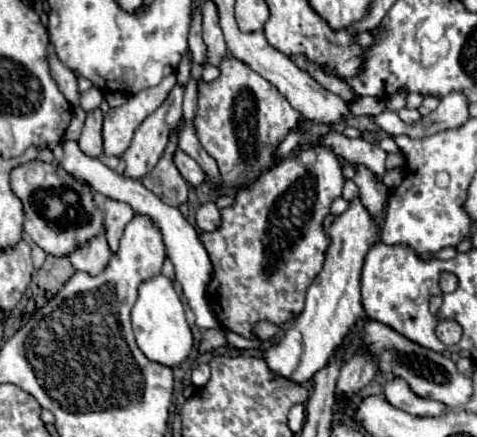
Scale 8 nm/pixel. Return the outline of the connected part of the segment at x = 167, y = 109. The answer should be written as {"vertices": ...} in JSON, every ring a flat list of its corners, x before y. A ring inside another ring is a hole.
{"vertices":[[176,85,176,89,172,89,172,93,168,95,168,99,150,117,146,117,144,123,136,129,130,147,122,155,122,159,126,163,124,173,122,173,124,177,140,181,146,173,150,173,156,167,158,159,162,157,162,153,166,149,166,143,168,143,168,137,170,137,172,129,178,125,178,121,182,117,182,95,184,95,184,89,180,85]]}

